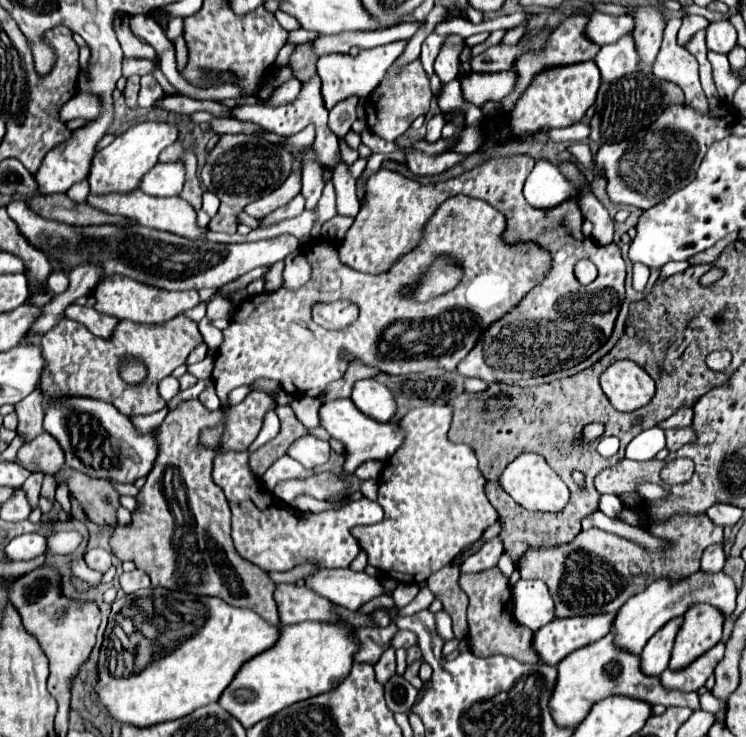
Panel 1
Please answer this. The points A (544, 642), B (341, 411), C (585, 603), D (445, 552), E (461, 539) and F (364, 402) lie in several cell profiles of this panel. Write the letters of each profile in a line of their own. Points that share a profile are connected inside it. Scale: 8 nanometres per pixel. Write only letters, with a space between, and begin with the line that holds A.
A
B
C
D E
F

